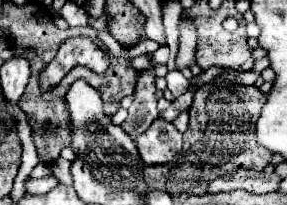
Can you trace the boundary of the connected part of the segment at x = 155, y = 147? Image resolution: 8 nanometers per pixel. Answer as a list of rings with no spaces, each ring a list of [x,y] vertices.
[[[155,119],[151,127],[137,137],[137,149],[147,165],[169,163],[183,147],[181,133],[165,119]]]

